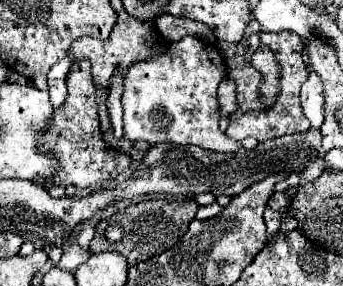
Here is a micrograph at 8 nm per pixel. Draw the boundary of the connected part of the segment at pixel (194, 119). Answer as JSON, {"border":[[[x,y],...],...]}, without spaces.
{"border":[[[183,37],[163,53],[133,63],[123,83],[123,125],[129,141],[197,145],[209,151],[237,151],[241,143],[219,131],[221,107],[217,87],[225,77],[225,59],[217,47],[199,37]]]}

